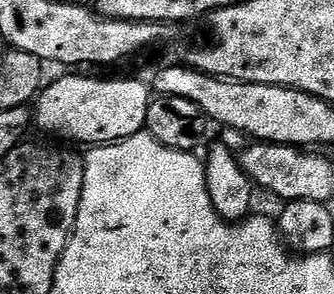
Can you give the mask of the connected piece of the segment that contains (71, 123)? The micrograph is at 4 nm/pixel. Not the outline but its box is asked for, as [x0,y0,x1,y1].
[32,77,152,147]

